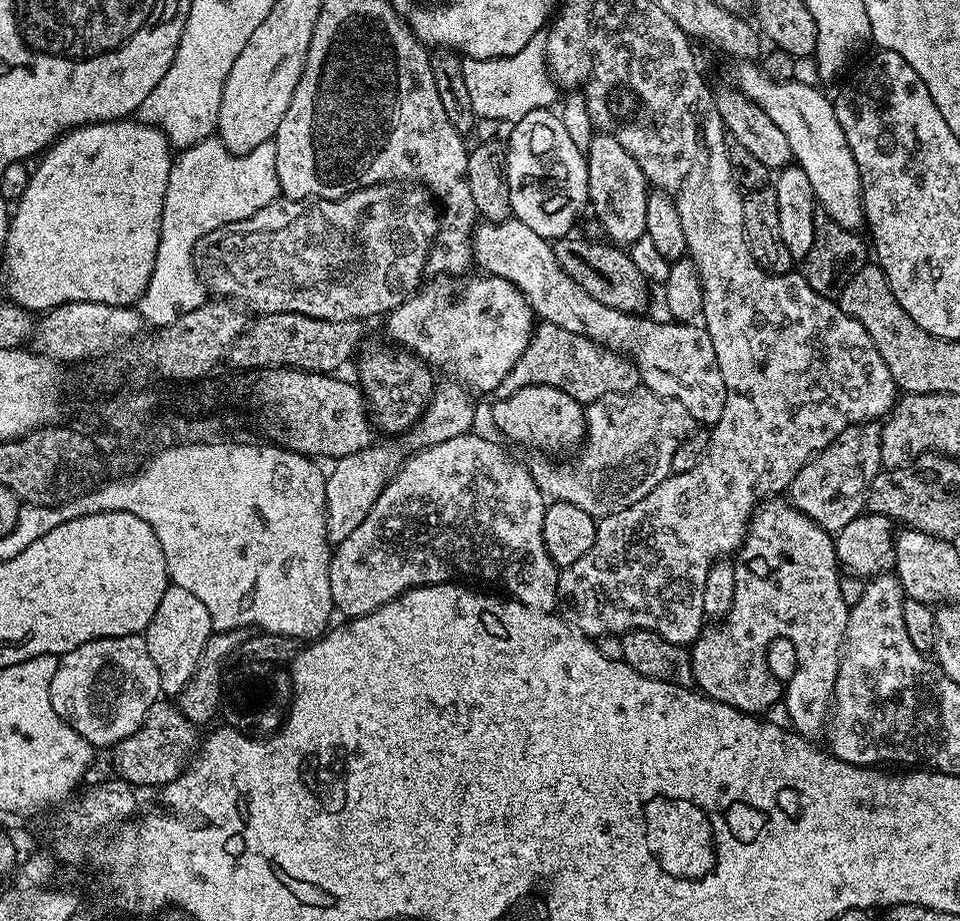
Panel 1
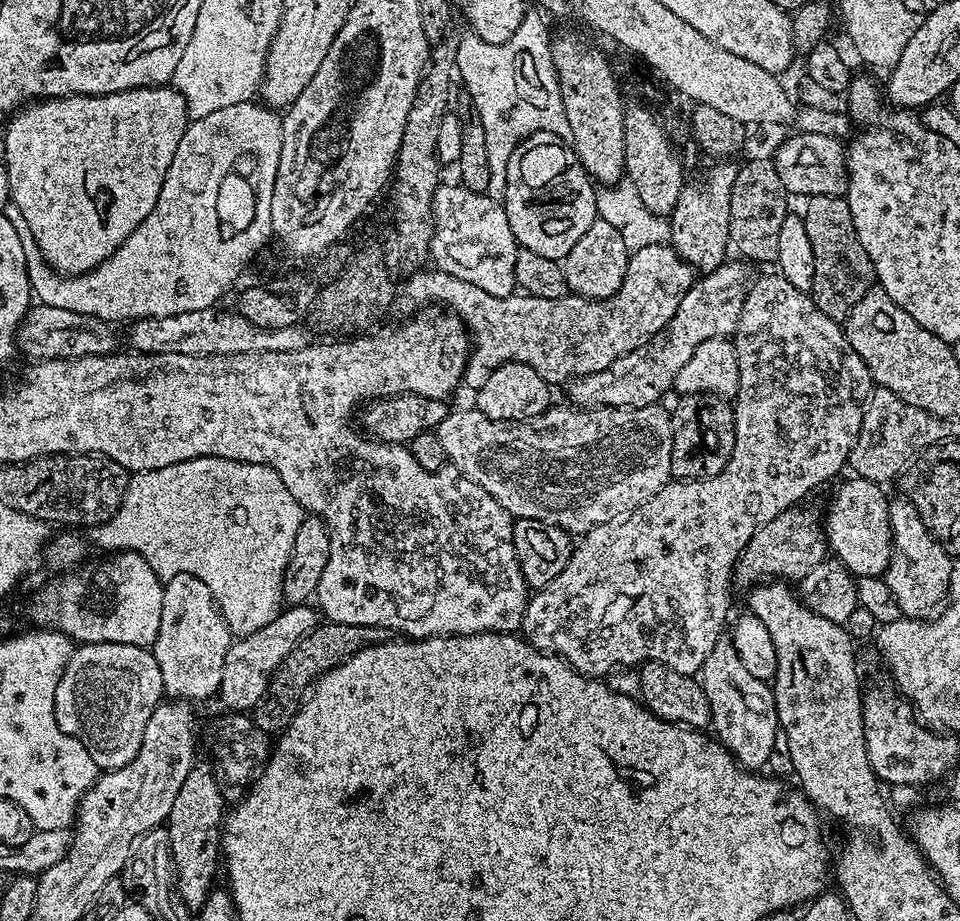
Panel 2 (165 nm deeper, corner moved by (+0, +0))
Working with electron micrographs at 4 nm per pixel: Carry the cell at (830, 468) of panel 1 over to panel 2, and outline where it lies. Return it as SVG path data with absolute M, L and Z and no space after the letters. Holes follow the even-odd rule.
M804 507L787 508L782 514L770 518L770 522L763 524L754 534L754 538L750 538L736 563L734 580L739 587L741 584L744 590L748 590L769 578L798 582L806 578L806 574L810 574L814 566L825 560L829 551L825 525L821 517L819 520L810 509Z

